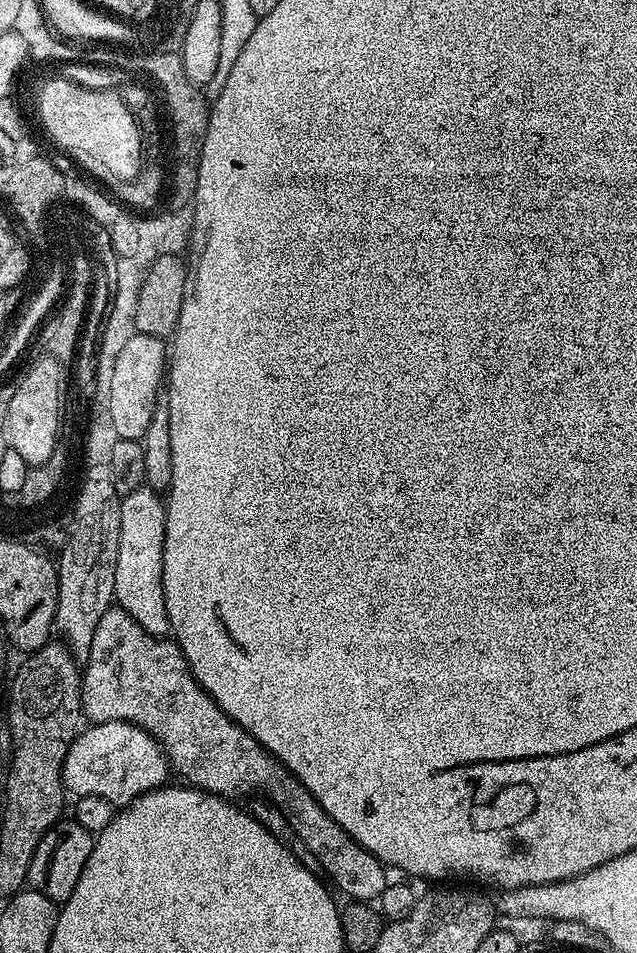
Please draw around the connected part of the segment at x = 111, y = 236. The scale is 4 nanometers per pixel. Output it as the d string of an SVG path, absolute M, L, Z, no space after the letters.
M89 181L84 186L70 188L70 194L84 202L98 216L100 224L106 230L107 241L111 242L118 254L116 256L123 261L144 259L146 262L157 256L176 254L183 247L185 249L191 239L192 226L195 223L195 202L192 200L171 200L170 212L162 212L156 218L136 218L110 197L96 190Z

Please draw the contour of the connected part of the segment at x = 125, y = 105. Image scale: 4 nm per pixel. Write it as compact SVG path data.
M61 78L48 80L41 86L40 101L36 104L40 111L40 124L48 131L49 138L61 148L60 152L77 165L80 163L89 172L89 177L97 176L108 184L120 184L123 180L141 175L142 131L129 101L124 101L120 95L116 90L83 88L73 80Z

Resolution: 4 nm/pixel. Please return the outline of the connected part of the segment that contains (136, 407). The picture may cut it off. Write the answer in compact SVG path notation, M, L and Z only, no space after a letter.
M141 332L130 338L118 354L111 381L110 413L119 439L143 441L154 417L156 397L161 395L166 384L169 363L170 352L165 341Z

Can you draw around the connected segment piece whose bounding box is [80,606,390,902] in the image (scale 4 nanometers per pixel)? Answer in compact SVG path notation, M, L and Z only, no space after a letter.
M111 606L99 619L89 656L82 668L80 702L83 715L91 723L105 724L121 720L144 728L163 746L171 771L175 775L177 772L178 775L185 776L188 779L185 781L193 788L225 798L237 798L236 796L244 796L247 792L260 792L256 794L263 794L271 803L280 807L286 818L290 818L290 826L294 826L314 858L318 858L323 875L333 885L336 883L353 901L379 901L384 888L390 883L385 865L370 850L350 838L350 834L346 834L346 830L342 830L342 826L334 822L330 814L326 814L326 810L312 797L310 790L306 790L304 783L281 760L271 756L246 730L242 730L242 726L234 723L215 704L208 691L194 678L179 644L168 638L151 636L130 614L117 606Z

